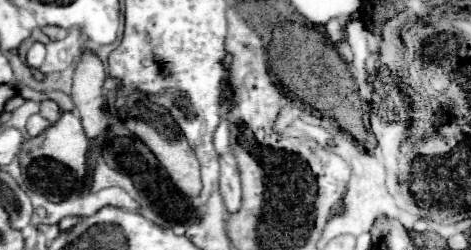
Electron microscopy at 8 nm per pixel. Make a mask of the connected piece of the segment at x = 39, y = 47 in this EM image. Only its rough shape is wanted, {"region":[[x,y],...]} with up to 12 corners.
{"region":[[33,43],[27,65],[37,69],[45,59],[45,45]]}

